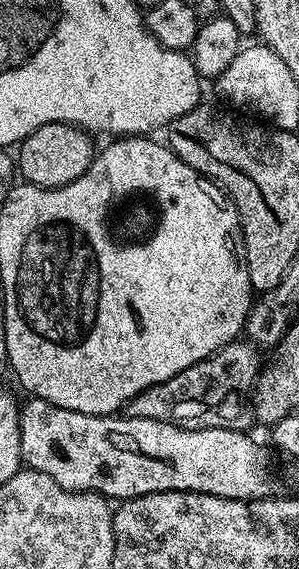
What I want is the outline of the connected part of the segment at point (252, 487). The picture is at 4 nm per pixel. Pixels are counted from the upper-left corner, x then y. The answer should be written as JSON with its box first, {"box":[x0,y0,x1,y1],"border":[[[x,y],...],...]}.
{"box":[20,396,272,501],"border":[[[31,396],[22,403],[20,414],[20,456],[22,465],[29,470],[45,472],[61,488],[76,492],[90,492],[101,494],[108,500],[126,500],[128,498],[140,498],[146,494],[157,492],[197,492],[209,496],[221,496],[222,498],[236,498],[237,500],[251,501],[252,498],[272,497],[271,490],[271,458],[263,446],[258,446],[250,437],[250,433],[242,430],[226,430],[225,428],[201,428],[190,430],[189,428],[177,428],[173,424],[161,424],[161,420],[141,420],[140,418],[128,418],[126,416],[104,416],[101,414],[86,414],[85,412],[73,412],[69,408],[57,408],[57,404],[49,404],[45,400]]]}

